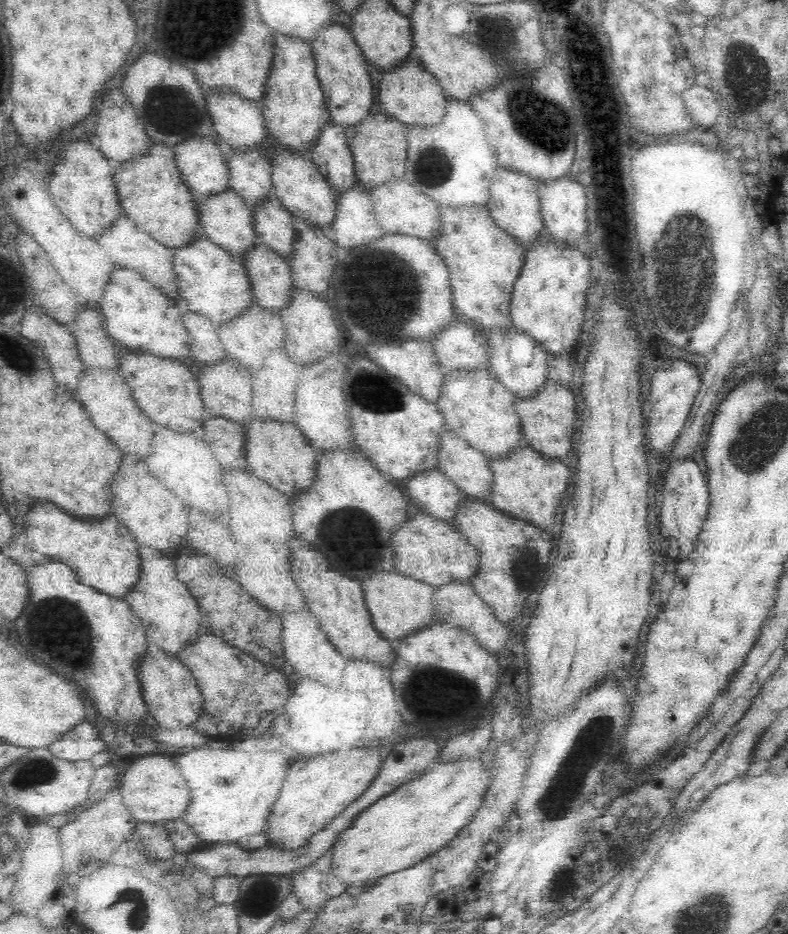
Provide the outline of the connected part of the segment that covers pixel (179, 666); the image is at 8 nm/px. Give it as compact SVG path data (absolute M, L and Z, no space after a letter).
M152 646L137 658L133 669L146 710L154 716L158 724L168 728L188 726L198 718L204 700L190 669L177 657L173 649Z

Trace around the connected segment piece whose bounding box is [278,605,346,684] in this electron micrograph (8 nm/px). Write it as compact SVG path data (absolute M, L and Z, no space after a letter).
M305 605L297 611L288 611L281 617L281 633L279 642L284 645L283 657L294 666L296 672L308 674L314 678L324 678L324 684L336 684L340 680L342 670L344 670L344 654L340 653L328 639L328 635L318 625L318 619L312 611Z

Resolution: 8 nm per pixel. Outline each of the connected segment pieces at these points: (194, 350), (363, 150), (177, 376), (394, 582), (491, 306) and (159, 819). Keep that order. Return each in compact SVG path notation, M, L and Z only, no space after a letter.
M185 309L183 320L186 320L183 325L190 337L189 357L192 356L194 360L202 360L202 362L212 362L224 356L224 350L220 346L221 336L216 336L218 334L216 330L220 329L214 322L192 311L186 312Z
M381 110L370 112L360 122L348 129L348 141L355 178L360 189L364 190L386 181L406 178L408 168L405 166L407 157L406 126L392 115Z
M118 352L117 360L118 371L131 388L132 398L135 398L138 406L150 420L162 426L170 426L174 430L201 428L207 413L194 374L182 364L182 360L134 352Z
M392 566L384 572L376 572L360 580L364 606L370 615L371 625L380 638L394 642L408 634L415 633L423 626L438 621L436 606L433 603L432 585L397 571Z
M486 204L438 208L438 234L430 238L446 263L457 315L476 326L510 328L509 304L523 265L525 249L494 222Z
M153 756L136 758L120 774L122 797L132 816L139 822L161 823L182 820L190 804L190 788L182 778L180 768L176 768L168 758L172 756Z

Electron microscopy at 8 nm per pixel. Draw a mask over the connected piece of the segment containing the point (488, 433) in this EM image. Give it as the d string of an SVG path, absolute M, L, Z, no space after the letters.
M462 369L453 371L444 378L435 405L444 418L445 428L454 432L459 438L466 440L470 446L480 450L488 458L507 454L514 447L522 443L520 422L515 409L518 396L505 383L496 378L489 369Z

